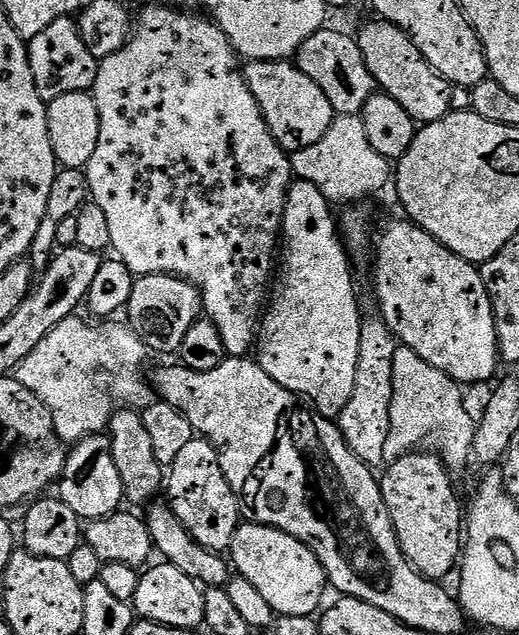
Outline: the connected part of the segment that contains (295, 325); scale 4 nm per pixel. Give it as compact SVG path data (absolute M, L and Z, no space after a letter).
M296 180L288 187L282 229L282 263L278 268L274 295L258 329L258 363L266 374L270 374L270 378L274 378L274 382L290 390L293 396L305 396L319 415L337 418L354 393L362 309L356 301L356 284L352 281L352 268L348 265L349 253L338 231L337 217L335 220L332 212L333 205L329 204L322 190L314 186L314 182Z

